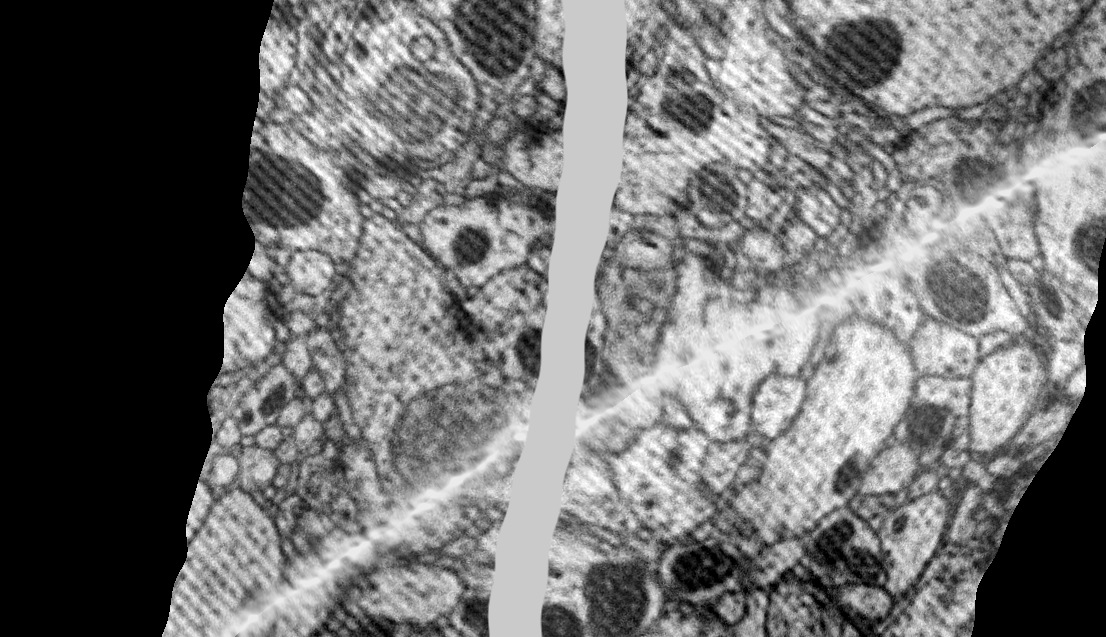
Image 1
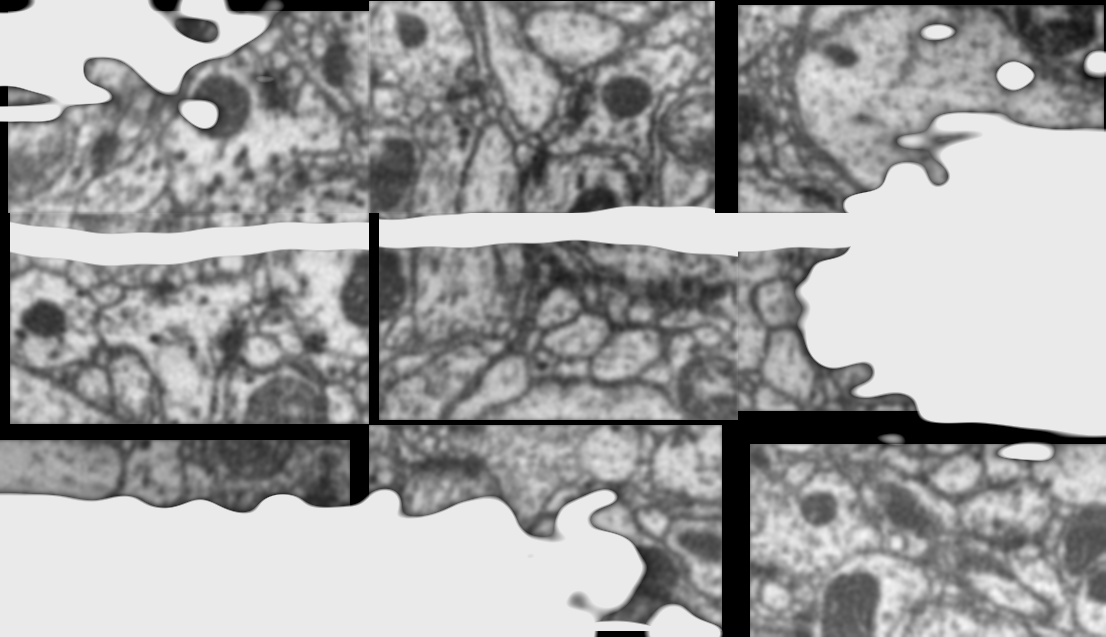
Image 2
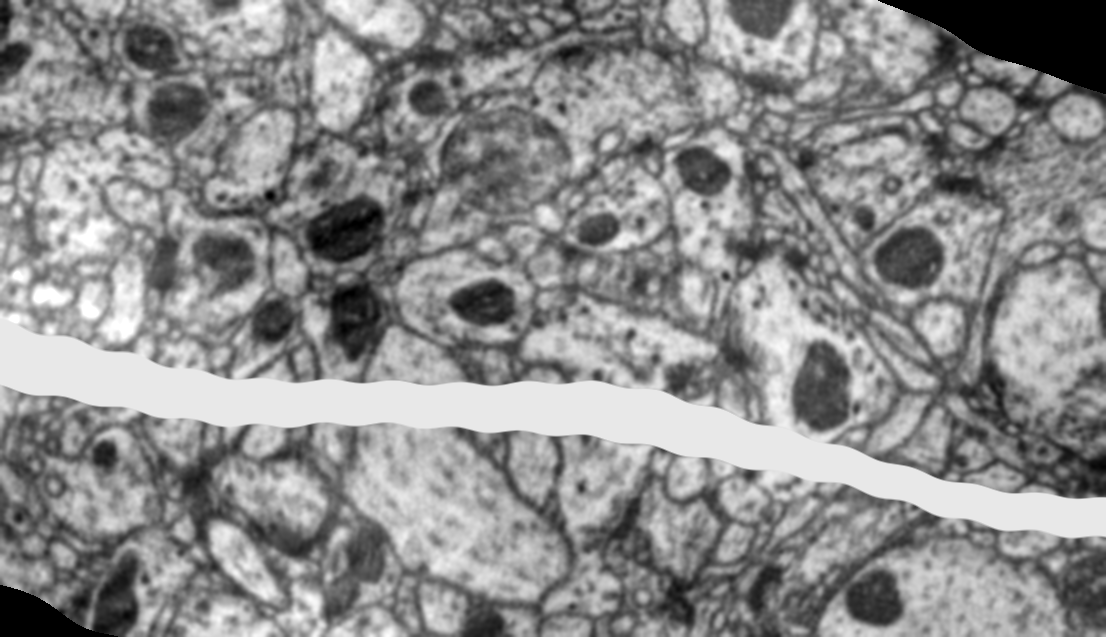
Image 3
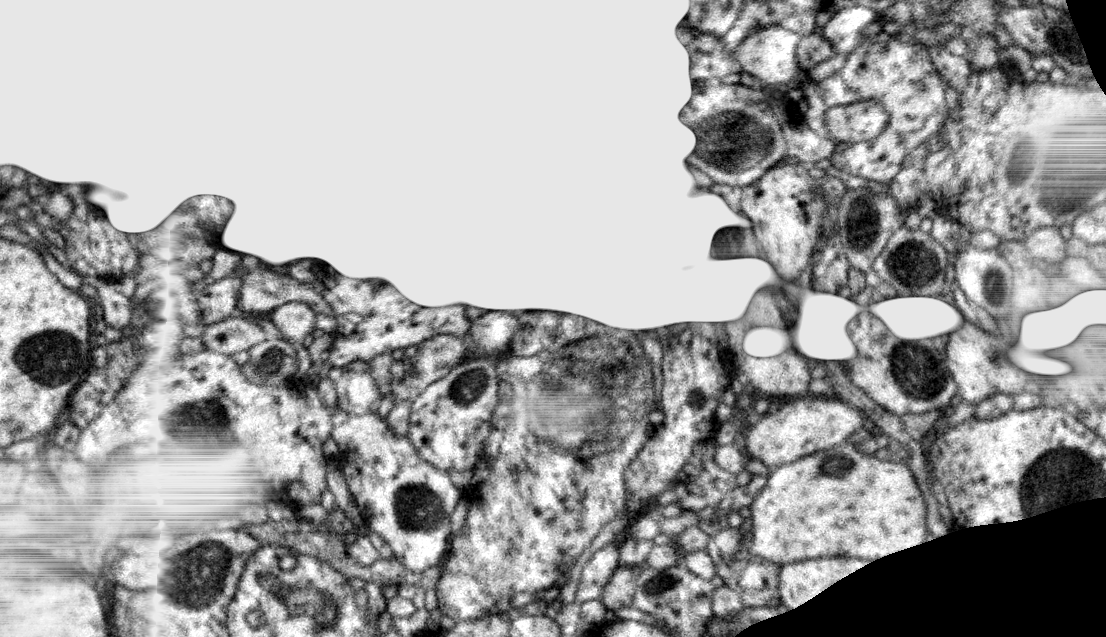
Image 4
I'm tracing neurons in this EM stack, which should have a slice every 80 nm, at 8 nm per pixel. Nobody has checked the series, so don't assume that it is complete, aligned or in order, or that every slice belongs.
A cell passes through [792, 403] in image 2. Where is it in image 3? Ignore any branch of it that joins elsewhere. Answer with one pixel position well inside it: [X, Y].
[93, 300]

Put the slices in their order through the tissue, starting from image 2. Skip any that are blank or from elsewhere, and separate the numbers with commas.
2, 3, 4, 1

